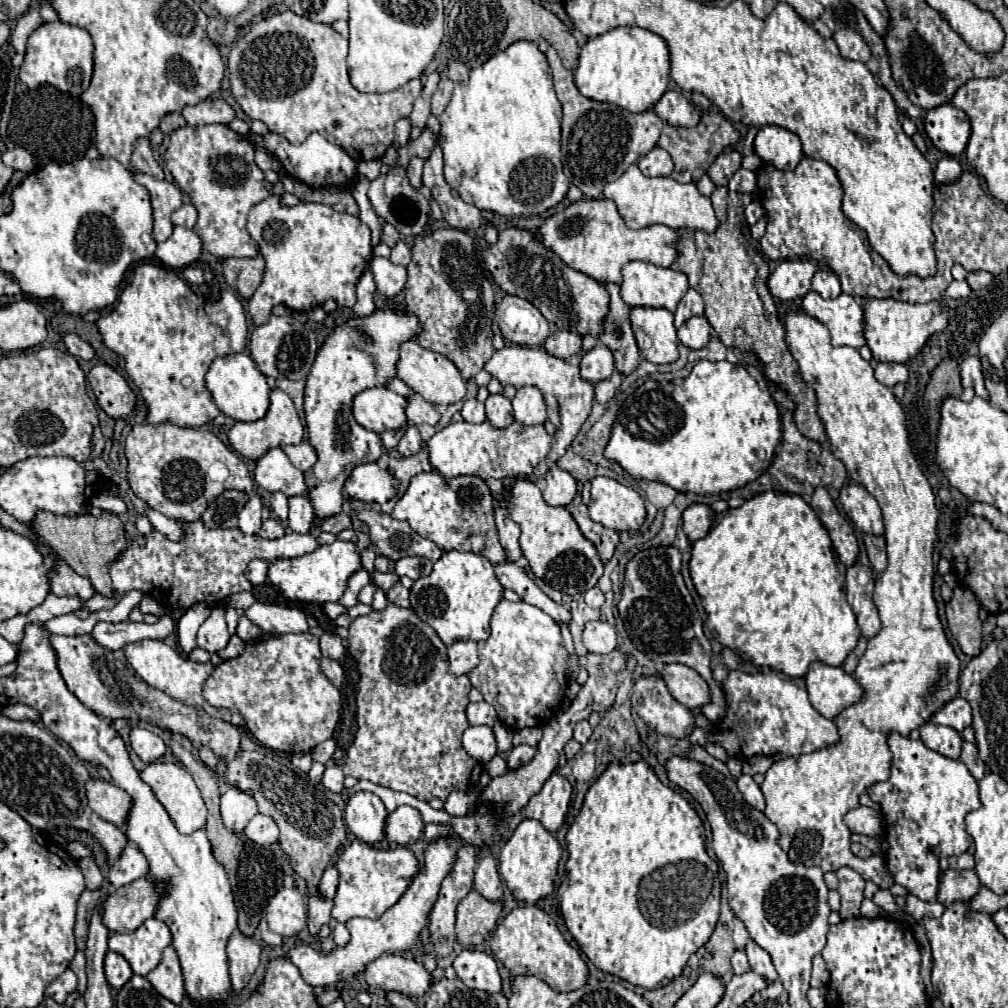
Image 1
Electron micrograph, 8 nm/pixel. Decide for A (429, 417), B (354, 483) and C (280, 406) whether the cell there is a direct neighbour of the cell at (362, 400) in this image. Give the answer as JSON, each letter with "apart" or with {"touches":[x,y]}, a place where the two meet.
{"A":{"touches":[405,412]},"B":"apart","C":"apart"}

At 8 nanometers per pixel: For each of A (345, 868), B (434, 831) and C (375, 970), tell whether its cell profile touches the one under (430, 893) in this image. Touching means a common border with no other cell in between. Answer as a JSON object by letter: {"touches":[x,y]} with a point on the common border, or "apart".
{"A":{"touches":[391,906]},"B":{"touches":[441,836]},"C":{"touches":[382,954]}}

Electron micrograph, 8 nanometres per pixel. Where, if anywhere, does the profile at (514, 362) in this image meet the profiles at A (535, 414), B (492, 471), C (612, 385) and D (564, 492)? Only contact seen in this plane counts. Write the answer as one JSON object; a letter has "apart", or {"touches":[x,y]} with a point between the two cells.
{"A":{"touches":[541,393]},"B":{"touches":[542,458]},"C":{"touches":[594,393]},"D":{"touches":[548,469]}}

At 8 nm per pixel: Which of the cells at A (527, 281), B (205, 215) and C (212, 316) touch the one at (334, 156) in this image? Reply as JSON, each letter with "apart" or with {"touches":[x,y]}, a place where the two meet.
{"A":"apart","B":{"touches":[251,142]},"C":"apart"}

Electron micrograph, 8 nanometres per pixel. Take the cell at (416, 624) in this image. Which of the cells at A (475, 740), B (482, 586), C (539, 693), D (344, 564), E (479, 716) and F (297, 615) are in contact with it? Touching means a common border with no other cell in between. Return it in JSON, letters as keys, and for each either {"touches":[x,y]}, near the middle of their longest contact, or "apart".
{"A":{"touches":[466,750]},"B":{"touches":[429,625]},"C":{"touches":[469,680]},"D":"apart","E":{"touches":[466,715]},"F":"apart"}

